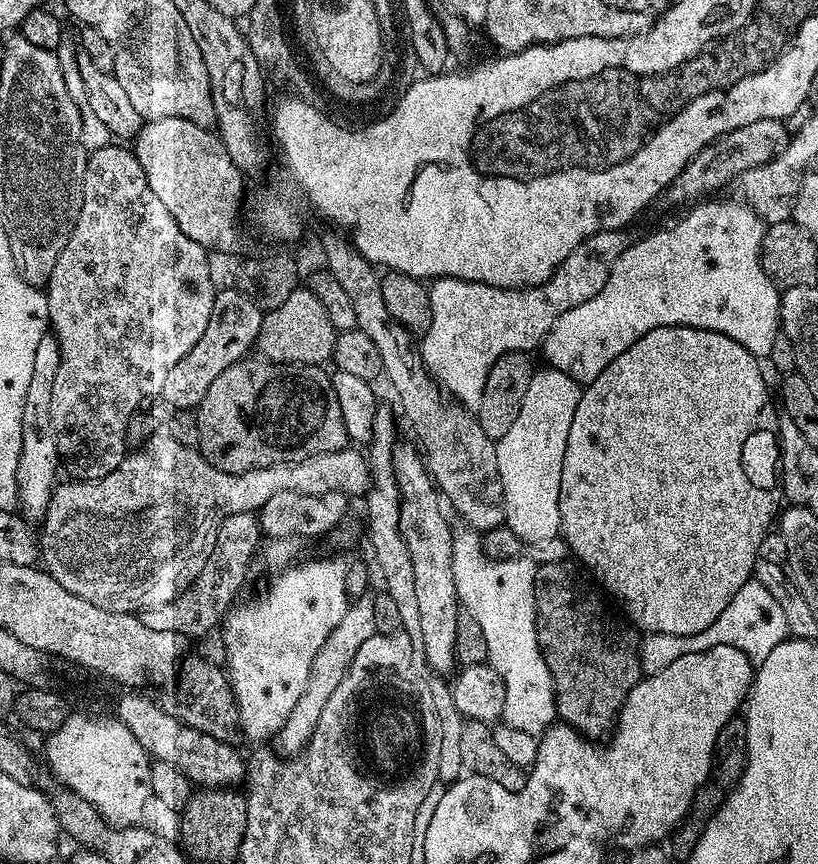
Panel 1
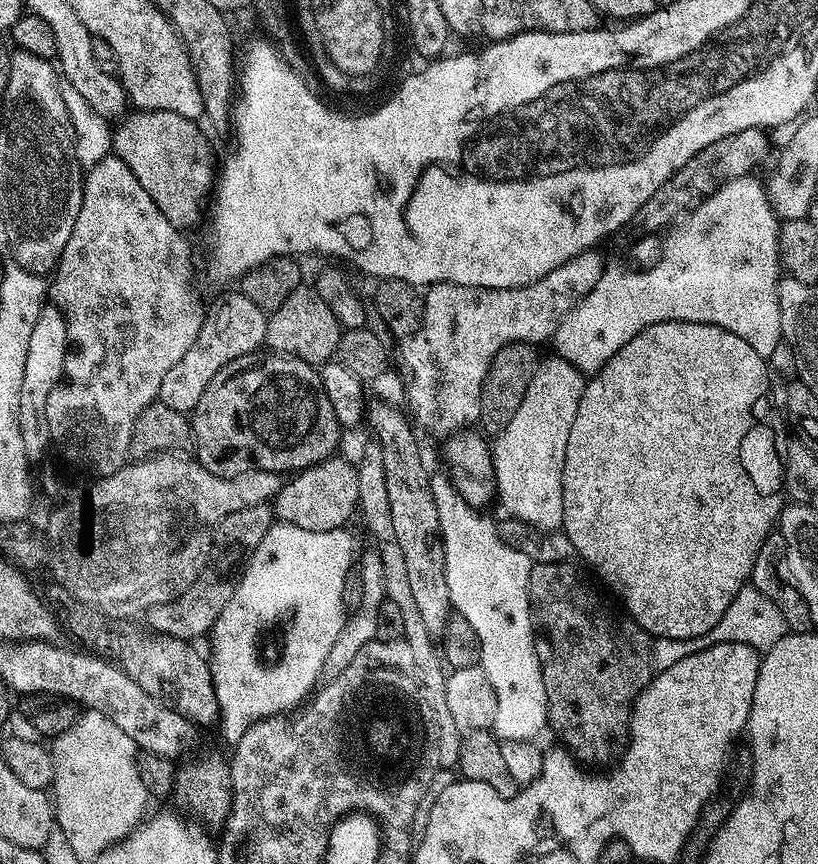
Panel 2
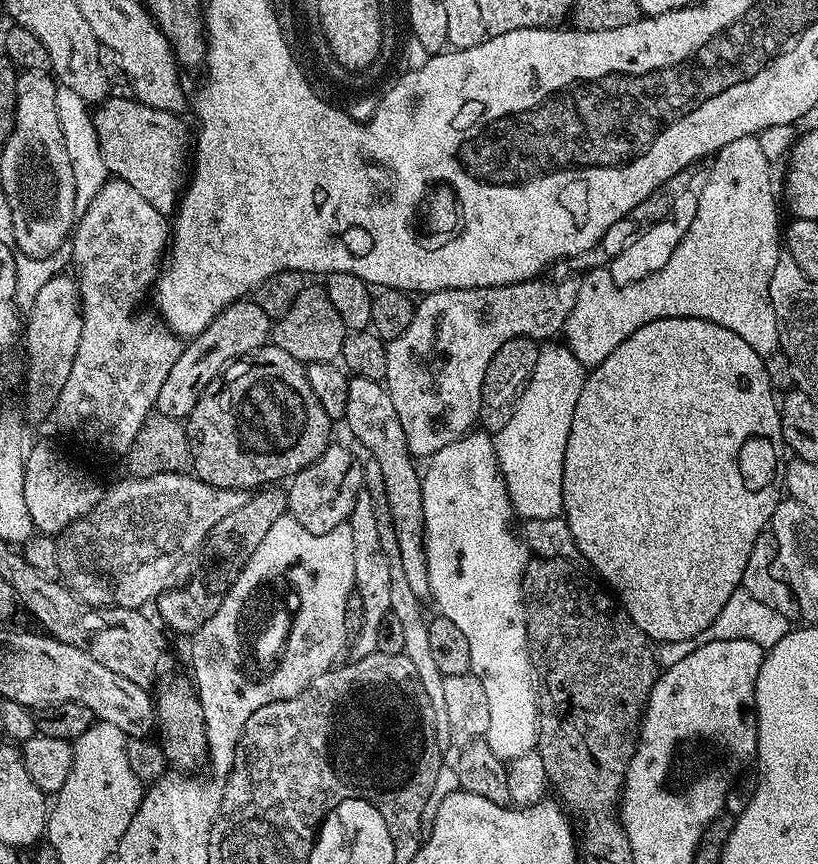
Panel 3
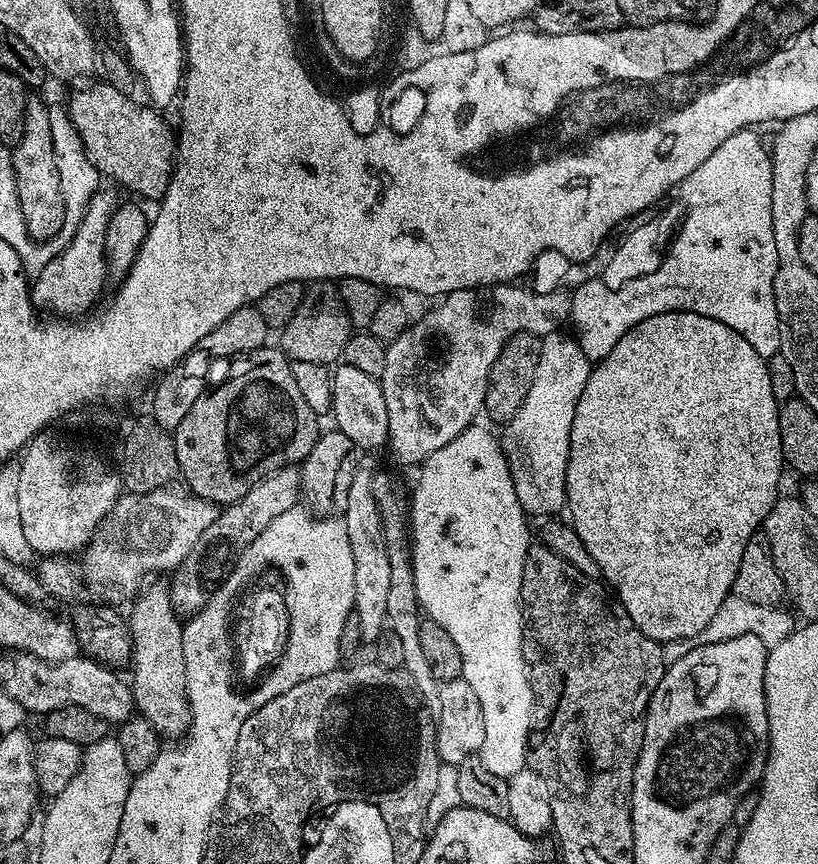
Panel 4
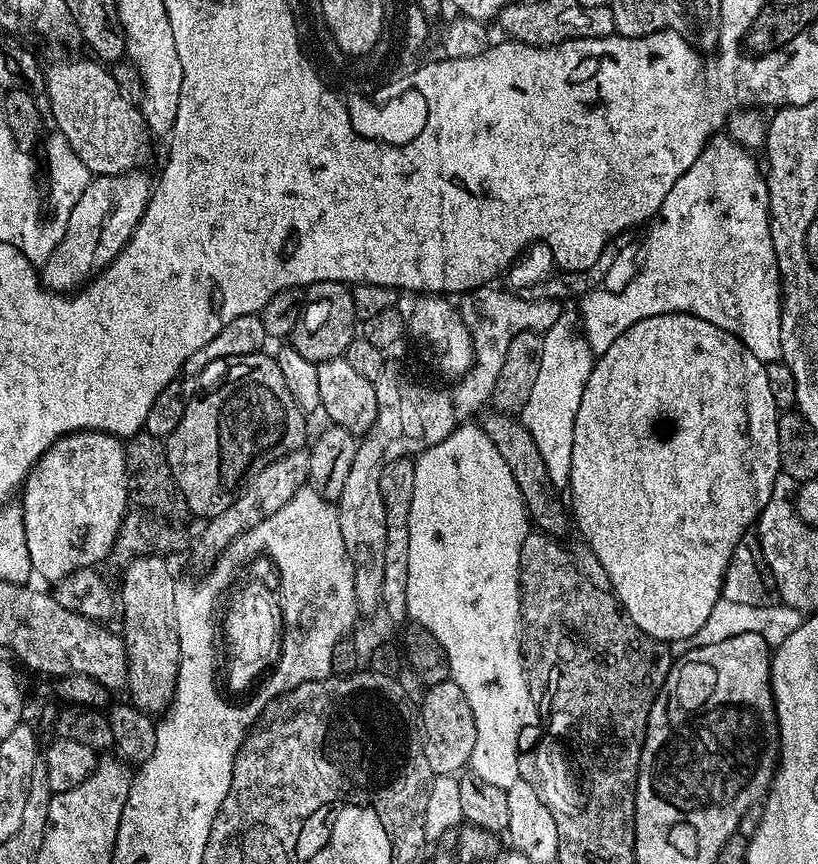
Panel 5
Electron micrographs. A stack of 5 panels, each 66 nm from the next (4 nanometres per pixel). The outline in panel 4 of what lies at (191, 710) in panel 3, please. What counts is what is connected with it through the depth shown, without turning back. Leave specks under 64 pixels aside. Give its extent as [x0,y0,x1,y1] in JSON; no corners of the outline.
[128,581,192,738]

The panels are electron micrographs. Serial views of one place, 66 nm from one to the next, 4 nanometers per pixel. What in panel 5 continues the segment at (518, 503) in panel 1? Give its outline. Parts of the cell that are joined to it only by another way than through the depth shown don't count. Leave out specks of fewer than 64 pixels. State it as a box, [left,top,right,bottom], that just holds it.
[518,311,594,490]

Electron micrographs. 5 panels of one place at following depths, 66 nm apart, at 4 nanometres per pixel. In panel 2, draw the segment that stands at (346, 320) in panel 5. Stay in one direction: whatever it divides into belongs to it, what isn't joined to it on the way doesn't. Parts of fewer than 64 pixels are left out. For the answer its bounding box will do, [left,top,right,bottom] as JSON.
[266,286,341,366]

